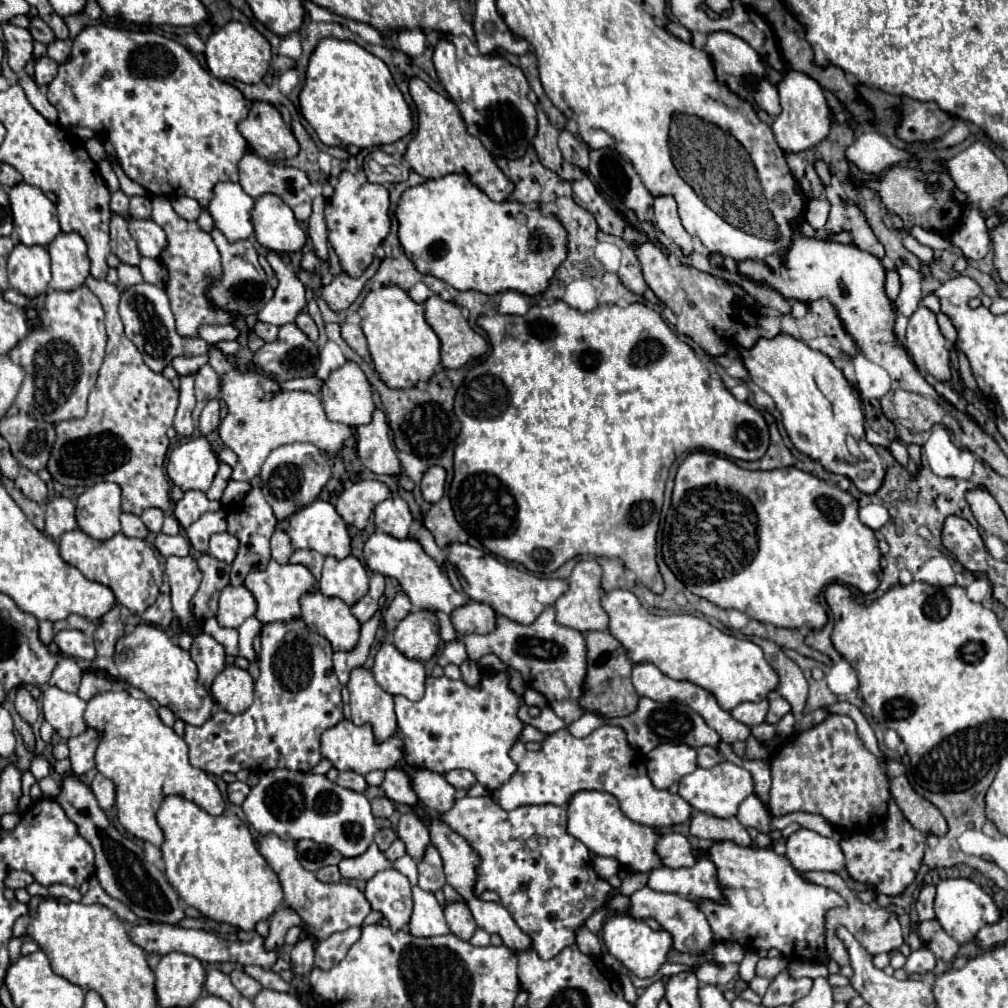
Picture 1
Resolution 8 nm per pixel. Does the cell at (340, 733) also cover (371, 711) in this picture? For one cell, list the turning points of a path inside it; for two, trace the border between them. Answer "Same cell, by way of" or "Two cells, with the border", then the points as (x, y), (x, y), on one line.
Two cells, with the border (351, 719), (353, 721), (353, 724), (356, 724), (357, 726), (366, 723), (371, 724), (377, 742), (384, 742), (393, 734), (399, 732)

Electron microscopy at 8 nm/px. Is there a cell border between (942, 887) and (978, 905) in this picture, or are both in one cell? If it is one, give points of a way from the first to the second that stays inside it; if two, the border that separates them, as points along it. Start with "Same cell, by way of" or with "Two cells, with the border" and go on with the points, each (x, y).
Same cell, by way of (971, 908)

